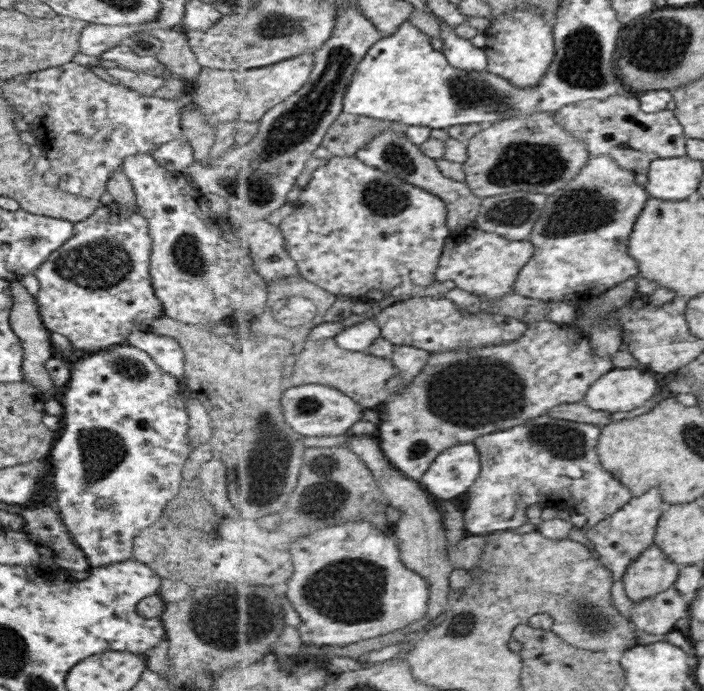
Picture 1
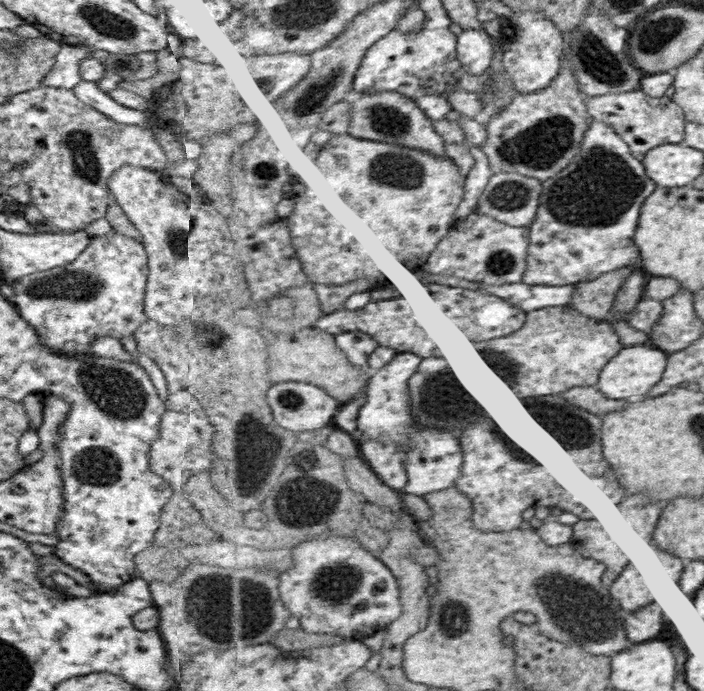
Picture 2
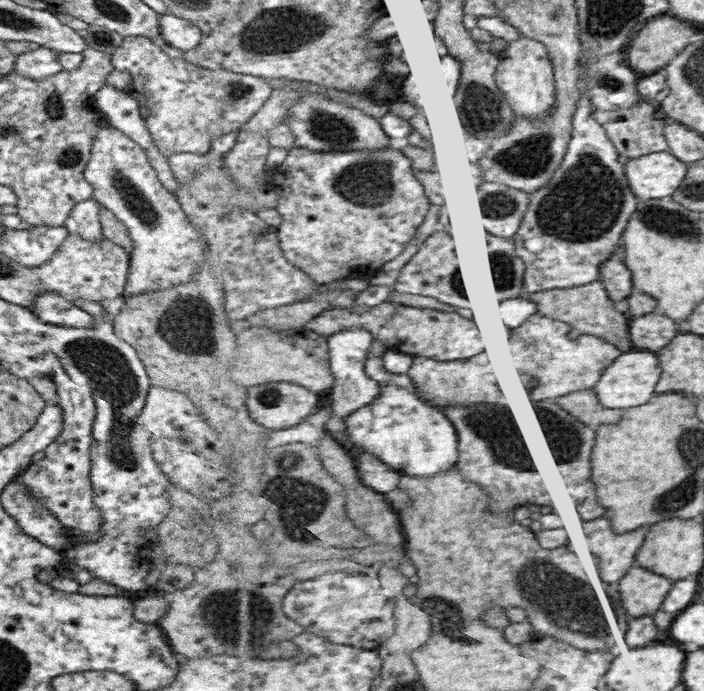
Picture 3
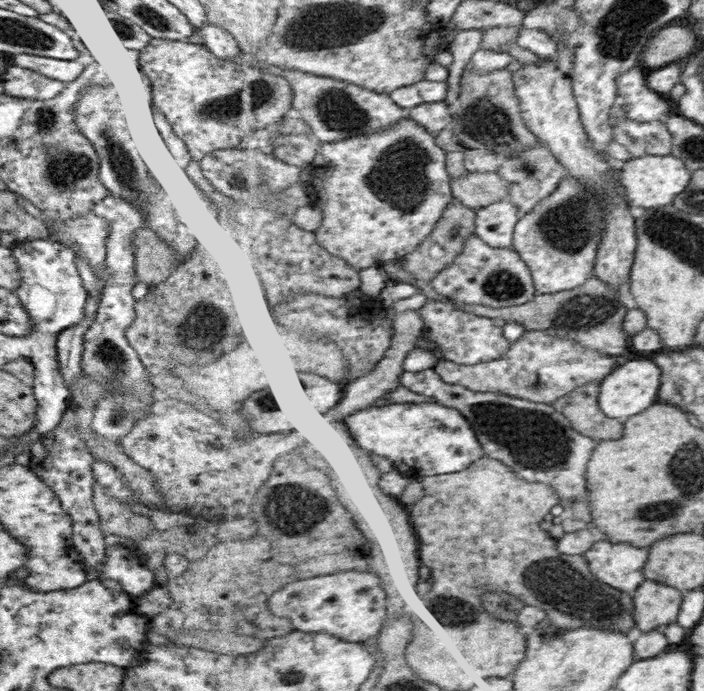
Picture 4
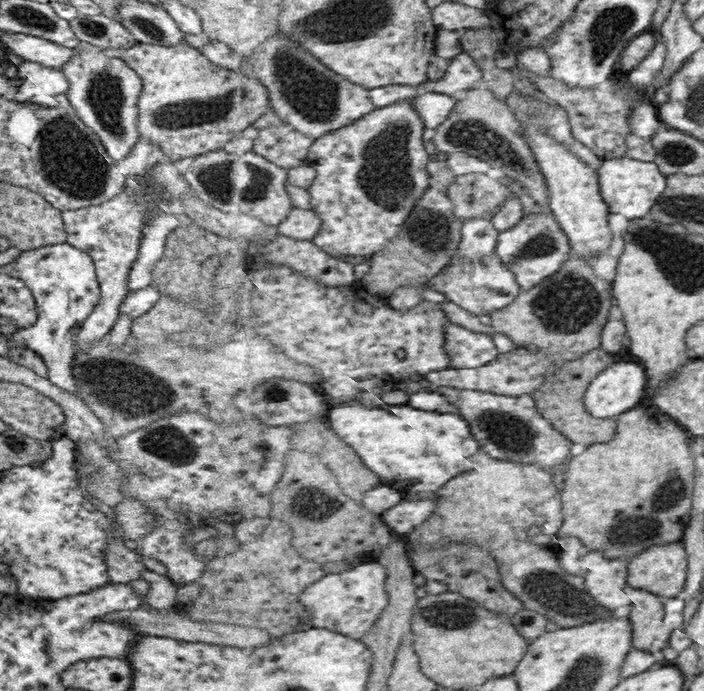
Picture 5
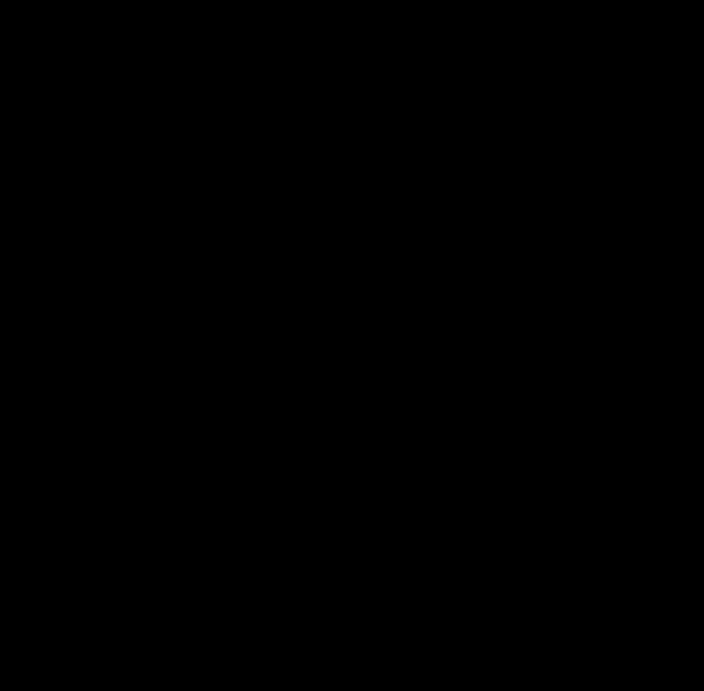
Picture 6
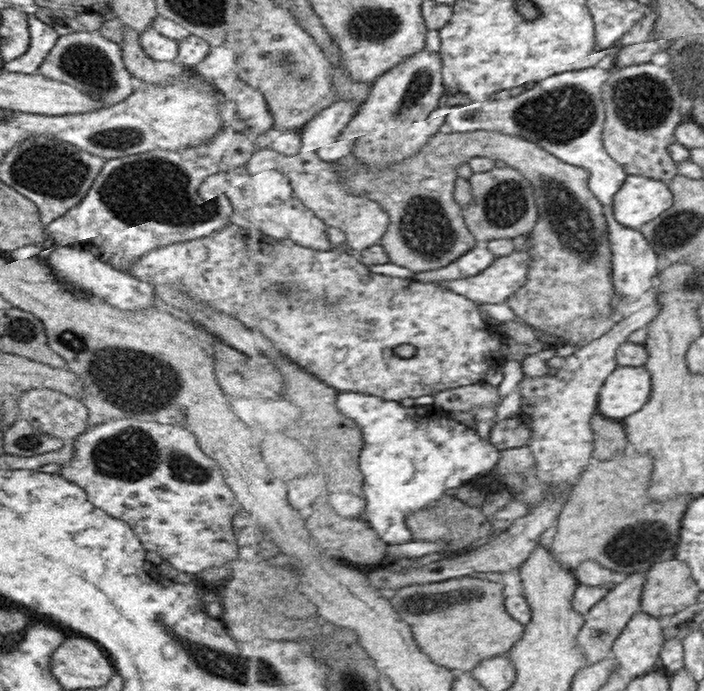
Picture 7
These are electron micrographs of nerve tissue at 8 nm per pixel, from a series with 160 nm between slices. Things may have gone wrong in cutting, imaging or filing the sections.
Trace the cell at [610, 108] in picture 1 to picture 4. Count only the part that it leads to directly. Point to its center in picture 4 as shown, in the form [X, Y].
[643, 139]

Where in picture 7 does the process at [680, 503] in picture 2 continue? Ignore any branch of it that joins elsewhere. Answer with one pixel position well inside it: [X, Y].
[672, 588]

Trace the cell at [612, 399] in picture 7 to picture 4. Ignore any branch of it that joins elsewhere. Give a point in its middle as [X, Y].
[636, 387]

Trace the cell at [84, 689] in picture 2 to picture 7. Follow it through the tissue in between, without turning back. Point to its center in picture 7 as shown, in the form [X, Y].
[79, 666]

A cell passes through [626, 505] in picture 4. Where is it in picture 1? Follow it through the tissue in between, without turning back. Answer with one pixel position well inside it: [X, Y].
[674, 449]

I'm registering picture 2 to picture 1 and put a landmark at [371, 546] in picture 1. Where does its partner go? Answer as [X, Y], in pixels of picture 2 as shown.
[361, 543]

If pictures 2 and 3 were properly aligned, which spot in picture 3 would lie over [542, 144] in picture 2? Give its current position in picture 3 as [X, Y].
[533, 152]

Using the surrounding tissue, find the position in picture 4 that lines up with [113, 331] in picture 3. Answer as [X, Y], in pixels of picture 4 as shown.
[128, 337]

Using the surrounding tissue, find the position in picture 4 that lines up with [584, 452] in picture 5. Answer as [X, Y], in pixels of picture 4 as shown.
[596, 453]

